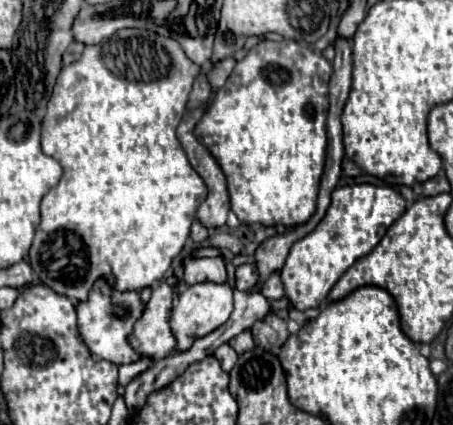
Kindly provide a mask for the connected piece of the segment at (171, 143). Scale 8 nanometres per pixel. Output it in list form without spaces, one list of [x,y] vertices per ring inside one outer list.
[[[122,29],[106,41],[86,47],[78,61],[74,61],[72,65],[62,69],[62,73],[58,75],[58,81],[54,85],[54,93],[48,101],[46,117],[42,121],[42,151],[62,165],[64,175],[62,175],[60,183],[54,189],[50,189],[48,195],[42,199],[40,229],[44,233],[34,237],[34,243],[28,253],[28,263],[30,263],[32,271],[38,275],[38,279],[46,287],[50,287],[52,291],[56,291],[64,297],[76,299],[76,301],[86,301],[92,285],[98,279],[104,279],[116,291],[140,291],[140,289],[152,287],[156,281],[160,281],[164,277],[164,273],[170,269],[172,259],[176,255],[180,255],[180,251],[184,249],[184,245],[190,237],[190,225],[196,219],[196,211],[198,211],[200,203],[206,199],[206,185],[204,185],[202,177],[198,177],[198,173],[190,167],[184,149],[176,139],[176,127],[184,115],[188,93],[192,89],[192,83],[194,83],[194,77],[198,75],[198,71],[200,71],[200,67],[184,55],[178,41],[160,37],[158,33],[144,31],[144,29]]]

